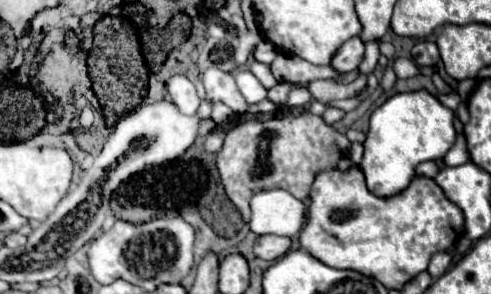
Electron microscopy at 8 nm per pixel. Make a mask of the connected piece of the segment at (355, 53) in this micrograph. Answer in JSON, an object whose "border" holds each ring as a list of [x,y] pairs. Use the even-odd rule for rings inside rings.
{"border":[[[354,37],[338,47],[338,51],[330,61],[330,67],[338,73],[348,73],[358,69],[358,65],[362,63],[362,57],[364,57],[364,43],[360,43],[360,39]]]}

